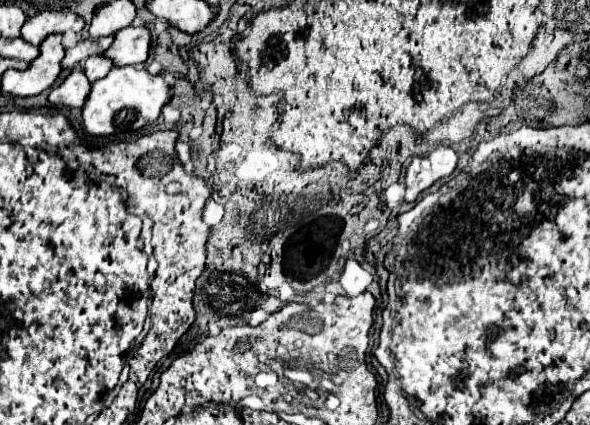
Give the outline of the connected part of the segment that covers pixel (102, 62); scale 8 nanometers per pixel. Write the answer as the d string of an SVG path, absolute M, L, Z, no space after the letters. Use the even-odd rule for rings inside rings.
M92 56L92 58L84 60L84 64L82 64L82 70L84 70L84 74L88 76L90 82L104 78L110 72L110 68L112 68L112 60L108 60L104 56Z

